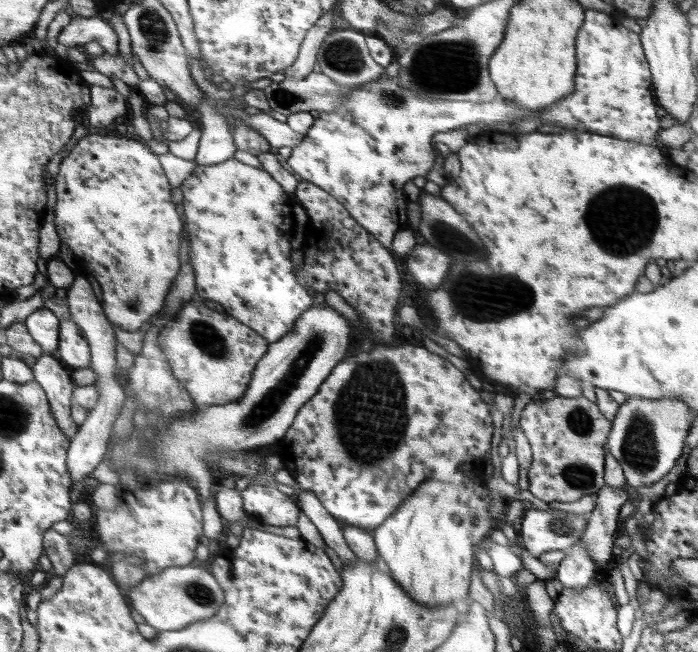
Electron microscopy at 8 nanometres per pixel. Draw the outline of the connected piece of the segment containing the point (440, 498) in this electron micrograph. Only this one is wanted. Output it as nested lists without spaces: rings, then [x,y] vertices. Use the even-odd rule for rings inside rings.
[[[428,480],[424,486],[416,489],[382,525],[371,530],[379,558],[396,581],[416,602],[424,606],[448,605],[462,602],[468,596],[468,584],[474,562],[474,544],[489,536],[494,520],[488,514],[488,490],[482,490],[480,484],[466,480],[464,484]]]

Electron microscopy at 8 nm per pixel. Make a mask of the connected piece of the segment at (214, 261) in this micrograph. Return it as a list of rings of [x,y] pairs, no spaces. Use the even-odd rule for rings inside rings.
[[[234,157],[229,158],[227,161],[220,164],[213,164],[210,166],[196,165],[192,174],[183,180],[179,186],[184,195],[184,218],[188,218],[188,254],[190,255],[189,262],[195,268],[197,277],[197,294],[200,299],[214,300],[225,308],[226,315],[232,315],[232,318],[237,318],[241,323],[247,324],[251,330],[258,331],[269,344],[280,341],[283,337],[287,336],[294,329],[294,324],[300,316],[312,307],[313,295],[307,290],[306,287],[299,282],[299,279],[294,275],[296,265],[292,264],[290,253],[294,250],[291,242],[294,240],[296,230],[296,220],[294,220],[294,207],[297,206],[296,200],[290,199],[290,194],[274,180],[270,174],[264,169],[244,164]]]

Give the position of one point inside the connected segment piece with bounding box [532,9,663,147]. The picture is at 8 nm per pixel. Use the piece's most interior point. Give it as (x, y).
(613, 97)

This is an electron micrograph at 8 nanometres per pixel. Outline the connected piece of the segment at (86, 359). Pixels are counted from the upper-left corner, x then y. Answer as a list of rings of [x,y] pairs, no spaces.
[[[73,319],[62,321],[62,344],[57,352],[71,369],[90,367],[93,364],[91,343],[83,328]]]

